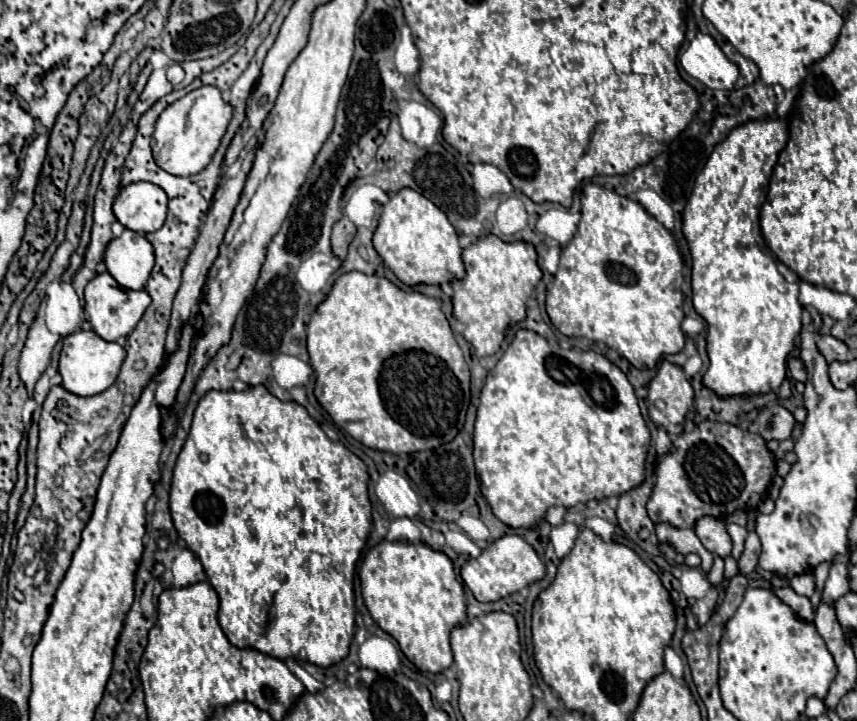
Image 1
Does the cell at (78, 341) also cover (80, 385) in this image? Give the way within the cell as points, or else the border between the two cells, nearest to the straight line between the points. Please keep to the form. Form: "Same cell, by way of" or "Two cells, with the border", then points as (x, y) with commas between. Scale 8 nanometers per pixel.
Same cell, by way of (80, 363)

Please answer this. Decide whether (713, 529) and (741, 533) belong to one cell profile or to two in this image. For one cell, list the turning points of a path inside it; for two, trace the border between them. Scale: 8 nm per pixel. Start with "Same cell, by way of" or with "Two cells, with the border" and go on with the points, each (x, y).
Two cells, with the border (725, 523), (727, 534), (731, 537), (732, 542), (731, 555)

